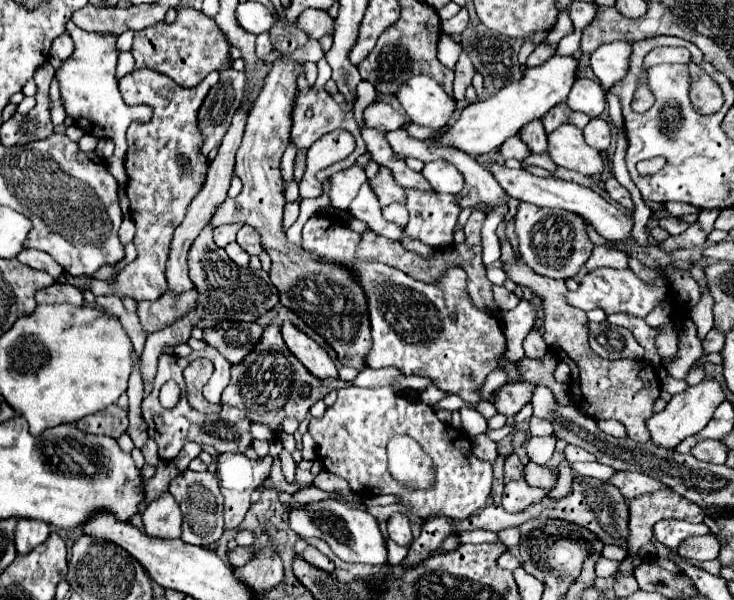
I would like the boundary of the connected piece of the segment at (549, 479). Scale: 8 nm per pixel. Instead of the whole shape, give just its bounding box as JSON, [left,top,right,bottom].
[524,463,556,489]

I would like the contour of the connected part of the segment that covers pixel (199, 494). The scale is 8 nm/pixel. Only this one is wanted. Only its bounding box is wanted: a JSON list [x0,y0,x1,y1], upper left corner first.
[170,471,224,545]

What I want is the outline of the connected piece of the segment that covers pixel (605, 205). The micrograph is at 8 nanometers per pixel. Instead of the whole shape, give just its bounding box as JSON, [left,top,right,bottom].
[486,161,632,241]

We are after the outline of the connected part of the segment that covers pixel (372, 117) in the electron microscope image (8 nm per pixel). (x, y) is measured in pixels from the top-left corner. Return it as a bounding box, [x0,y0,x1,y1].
[364,103,404,131]

